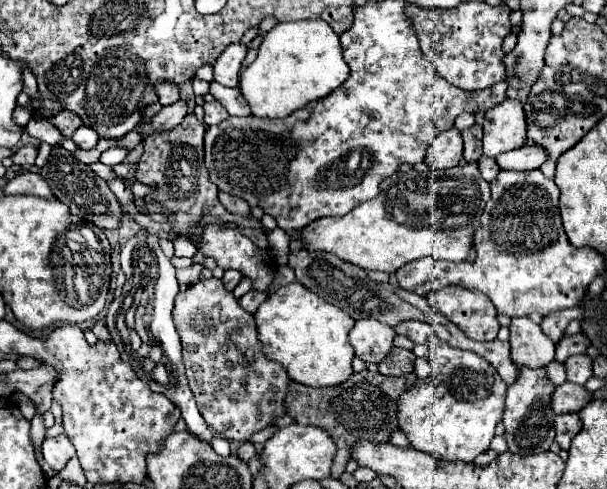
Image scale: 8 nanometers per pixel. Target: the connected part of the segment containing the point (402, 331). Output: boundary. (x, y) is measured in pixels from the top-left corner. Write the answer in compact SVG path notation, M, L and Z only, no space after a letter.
M402 321L394 327L394 331L398 335L406 335L408 339L412 339L414 343L426 343L426 339L432 333L432 327L424 321Z

